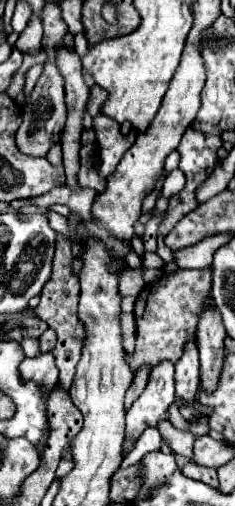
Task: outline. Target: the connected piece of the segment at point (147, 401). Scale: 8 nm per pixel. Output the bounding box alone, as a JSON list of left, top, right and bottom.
[127,360,173,438]

